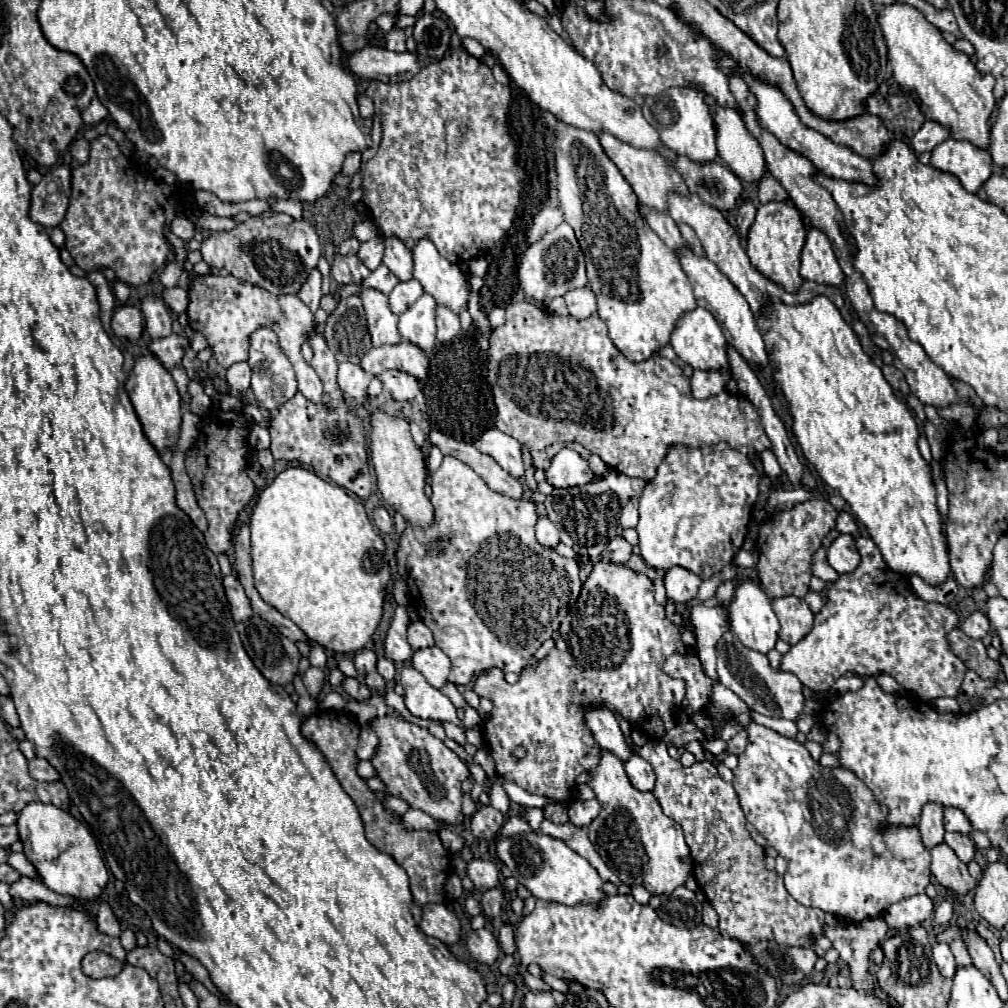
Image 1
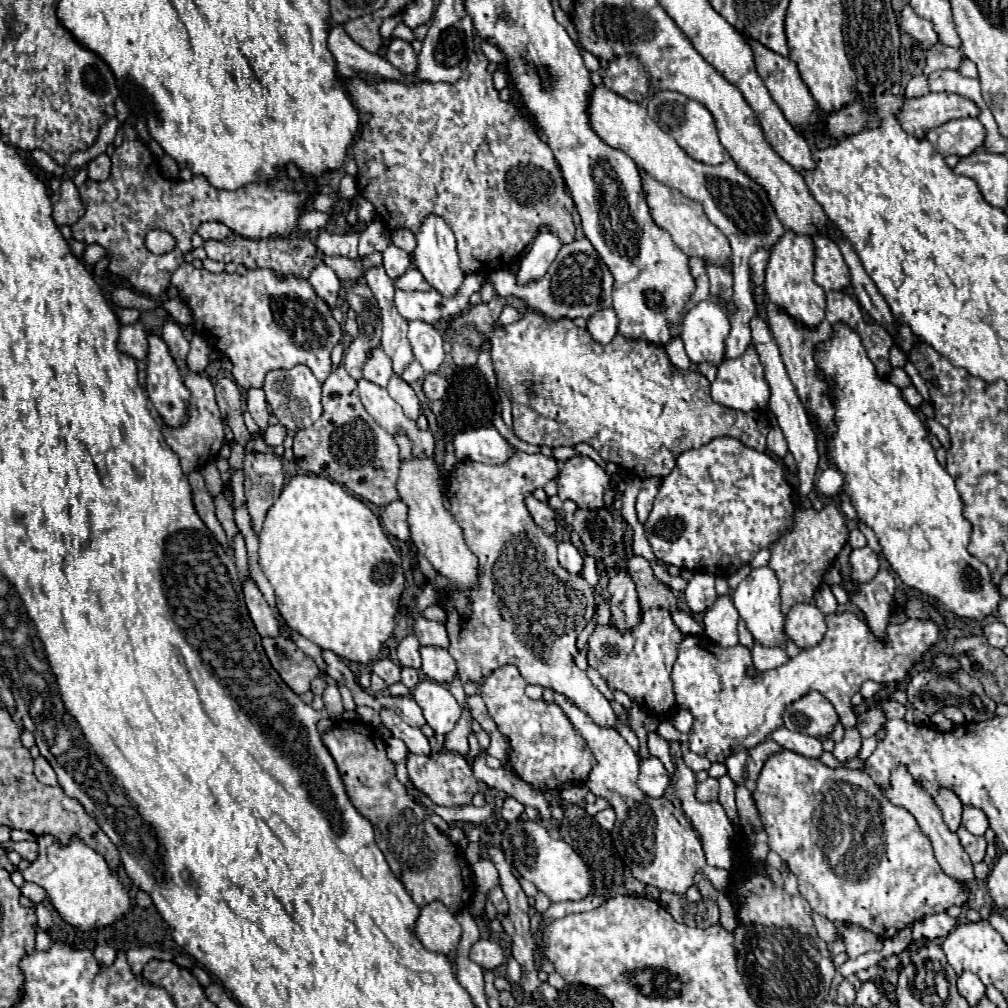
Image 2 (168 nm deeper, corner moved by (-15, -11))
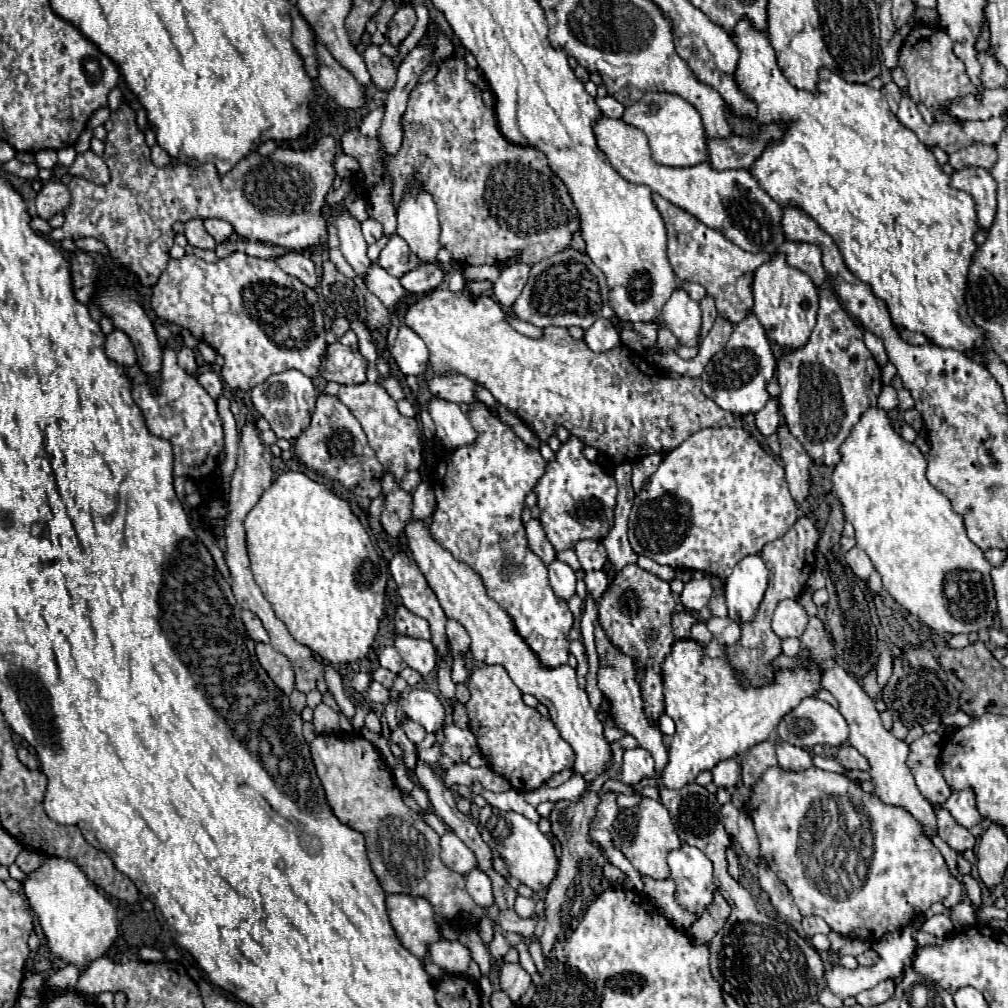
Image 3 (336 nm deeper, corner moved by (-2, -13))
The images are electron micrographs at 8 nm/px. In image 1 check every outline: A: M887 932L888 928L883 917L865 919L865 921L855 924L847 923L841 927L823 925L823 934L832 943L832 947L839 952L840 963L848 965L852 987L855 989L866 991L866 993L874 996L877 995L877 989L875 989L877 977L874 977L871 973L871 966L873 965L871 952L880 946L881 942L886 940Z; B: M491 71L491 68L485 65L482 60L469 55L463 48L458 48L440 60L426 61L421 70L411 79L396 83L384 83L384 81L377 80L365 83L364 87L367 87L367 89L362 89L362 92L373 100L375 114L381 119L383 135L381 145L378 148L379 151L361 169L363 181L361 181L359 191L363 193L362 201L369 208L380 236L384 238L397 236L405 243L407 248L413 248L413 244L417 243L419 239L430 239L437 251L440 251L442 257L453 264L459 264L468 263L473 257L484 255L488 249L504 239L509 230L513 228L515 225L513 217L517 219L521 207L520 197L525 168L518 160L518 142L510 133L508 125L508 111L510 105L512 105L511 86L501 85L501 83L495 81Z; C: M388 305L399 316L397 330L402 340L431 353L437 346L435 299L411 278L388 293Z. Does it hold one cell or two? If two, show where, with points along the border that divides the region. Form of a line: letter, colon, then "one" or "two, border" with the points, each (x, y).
A: one
B: one
C: two, border (424, 292), (411, 305), (398, 315)

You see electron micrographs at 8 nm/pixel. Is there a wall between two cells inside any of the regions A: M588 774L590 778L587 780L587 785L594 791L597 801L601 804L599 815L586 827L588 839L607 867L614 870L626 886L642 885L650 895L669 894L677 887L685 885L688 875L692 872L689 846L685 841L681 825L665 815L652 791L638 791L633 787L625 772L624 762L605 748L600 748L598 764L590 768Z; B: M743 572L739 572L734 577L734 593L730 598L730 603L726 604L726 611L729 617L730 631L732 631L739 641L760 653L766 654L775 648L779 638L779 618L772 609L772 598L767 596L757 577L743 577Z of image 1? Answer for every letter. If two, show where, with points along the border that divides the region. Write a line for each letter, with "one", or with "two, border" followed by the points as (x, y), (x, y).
A: one
B: one

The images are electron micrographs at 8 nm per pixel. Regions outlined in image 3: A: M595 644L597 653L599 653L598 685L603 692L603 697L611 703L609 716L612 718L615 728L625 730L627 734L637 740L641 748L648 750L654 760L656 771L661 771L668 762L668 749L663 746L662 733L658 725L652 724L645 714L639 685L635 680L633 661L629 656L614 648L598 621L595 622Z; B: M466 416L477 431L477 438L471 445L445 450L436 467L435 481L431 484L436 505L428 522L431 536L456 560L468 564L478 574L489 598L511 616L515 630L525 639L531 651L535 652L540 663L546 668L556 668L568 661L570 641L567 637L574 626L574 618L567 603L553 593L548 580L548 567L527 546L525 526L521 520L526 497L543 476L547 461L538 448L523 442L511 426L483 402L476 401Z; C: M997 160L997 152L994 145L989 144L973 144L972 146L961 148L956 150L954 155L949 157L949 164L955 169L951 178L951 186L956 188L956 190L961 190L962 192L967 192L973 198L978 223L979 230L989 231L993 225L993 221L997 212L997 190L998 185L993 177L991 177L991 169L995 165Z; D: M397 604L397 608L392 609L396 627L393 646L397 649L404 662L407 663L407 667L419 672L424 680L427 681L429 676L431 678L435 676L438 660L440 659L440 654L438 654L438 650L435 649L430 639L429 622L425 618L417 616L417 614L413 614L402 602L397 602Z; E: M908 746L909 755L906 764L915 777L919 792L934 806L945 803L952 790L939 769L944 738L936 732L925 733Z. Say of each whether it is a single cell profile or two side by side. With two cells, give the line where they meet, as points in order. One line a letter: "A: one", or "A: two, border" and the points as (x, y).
A: one
B: one
C: two, border (955, 171), (965, 167), (983, 167), (989, 171)
D: two, border (396, 633), (413, 636), (430, 639)
E: one

